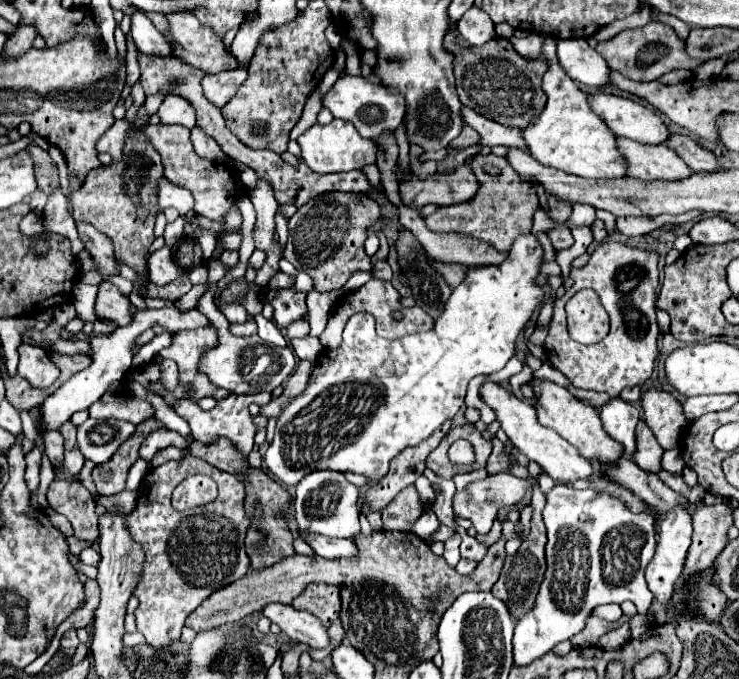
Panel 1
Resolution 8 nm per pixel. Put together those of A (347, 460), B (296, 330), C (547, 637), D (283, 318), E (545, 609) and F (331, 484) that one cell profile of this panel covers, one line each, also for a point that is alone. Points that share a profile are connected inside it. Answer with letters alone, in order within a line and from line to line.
A
B
C E
D
F

